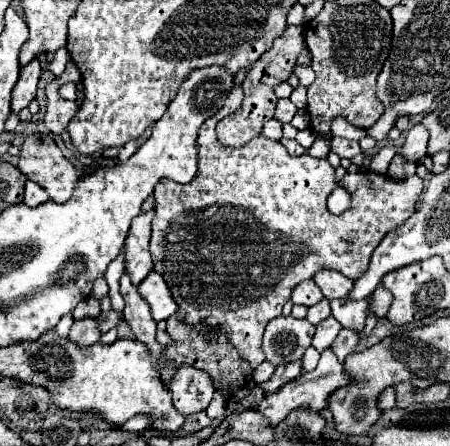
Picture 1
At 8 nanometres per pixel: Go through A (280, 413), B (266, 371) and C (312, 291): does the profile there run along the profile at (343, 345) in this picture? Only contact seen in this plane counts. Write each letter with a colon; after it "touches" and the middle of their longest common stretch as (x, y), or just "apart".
A: touches (335, 356)
B: apart
C: apart

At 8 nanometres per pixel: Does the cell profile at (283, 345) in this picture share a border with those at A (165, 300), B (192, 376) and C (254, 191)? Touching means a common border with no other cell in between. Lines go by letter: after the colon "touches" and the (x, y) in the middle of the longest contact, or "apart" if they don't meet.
A: apart
B: apart
C: touches (263, 334)

